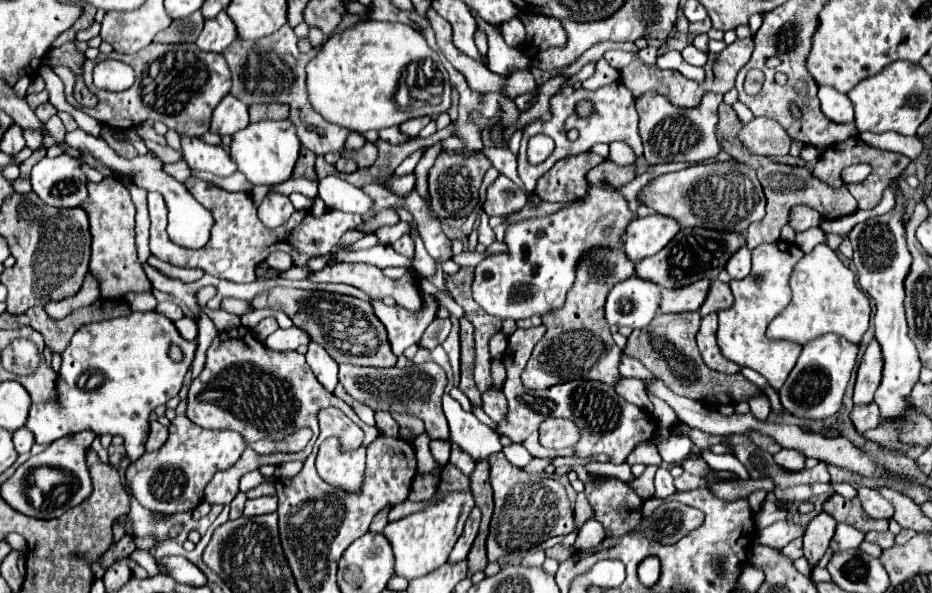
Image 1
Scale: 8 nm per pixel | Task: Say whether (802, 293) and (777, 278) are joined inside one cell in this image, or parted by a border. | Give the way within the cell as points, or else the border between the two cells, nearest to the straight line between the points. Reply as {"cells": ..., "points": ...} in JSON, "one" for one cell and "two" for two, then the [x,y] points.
{"cells":"two","points":[[781,313],[791,302],[792,293],[788,282],[799,259]]}

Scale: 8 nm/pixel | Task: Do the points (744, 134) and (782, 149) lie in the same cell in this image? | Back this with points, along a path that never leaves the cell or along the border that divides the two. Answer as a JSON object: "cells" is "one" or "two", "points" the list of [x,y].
{"cells":"one","points":[[763,132]]}

